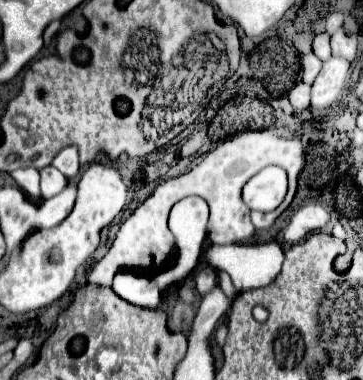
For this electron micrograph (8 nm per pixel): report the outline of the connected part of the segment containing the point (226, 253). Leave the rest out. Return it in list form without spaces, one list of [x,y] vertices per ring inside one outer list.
[[[277,240],[265,244],[227,244],[211,245],[205,258],[209,266],[218,271],[226,272],[238,292],[269,286],[281,272],[283,266],[283,248]]]

